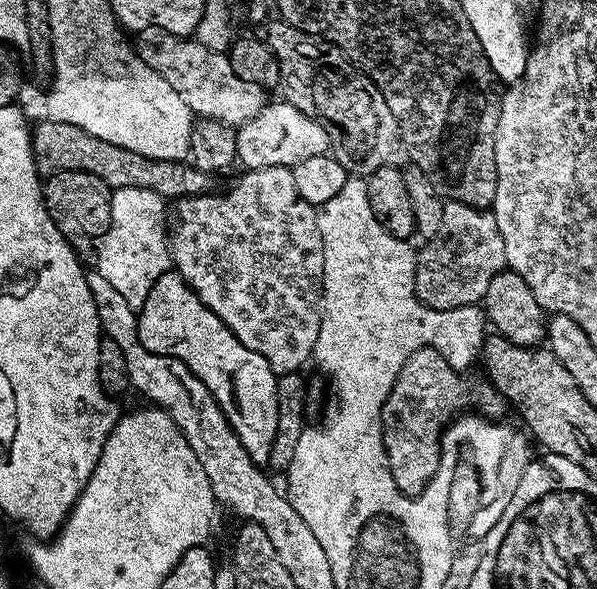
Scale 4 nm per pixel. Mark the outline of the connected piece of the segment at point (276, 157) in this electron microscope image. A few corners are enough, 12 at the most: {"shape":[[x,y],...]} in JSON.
{"shape":[[266,104],[235,134],[244,170],[294,167],[331,144],[300,106]]}

